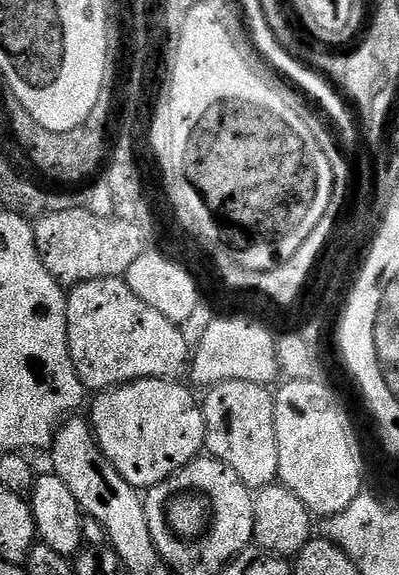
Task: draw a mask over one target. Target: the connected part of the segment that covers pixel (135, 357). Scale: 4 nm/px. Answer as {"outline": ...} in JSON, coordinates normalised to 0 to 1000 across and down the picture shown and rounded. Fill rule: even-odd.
{"outline":[[[266,482],[263,485],[233,485],[216,489],[201,496],[185,497],[175,504],[173,513],[165,511],[168,525],[168,588],[173,590],[173,610],[183,624],[183,638],[193,645],[198,657],[208,661],[211,678],[256,680],[261,677],[286,677],[293,670],[321,670],[326,663],[361,663],[376,656],[409,656],[414,645],[409,640],[416,635],[429,635],[439,628],[439,621],[429,614],[441,614],[444,619],[466,623],[474,614],[474,600],[469,607],[469,586],[456,579],[451,567],[441,560],[414,555],[414,548],[404,548],[404,541],[391,541],[383,534],[373,534],[373,527],[363,527],[363,520],[343,520],[343,513],[333,513],[333,506],[318,497],[316,487],[308,482]]]}

